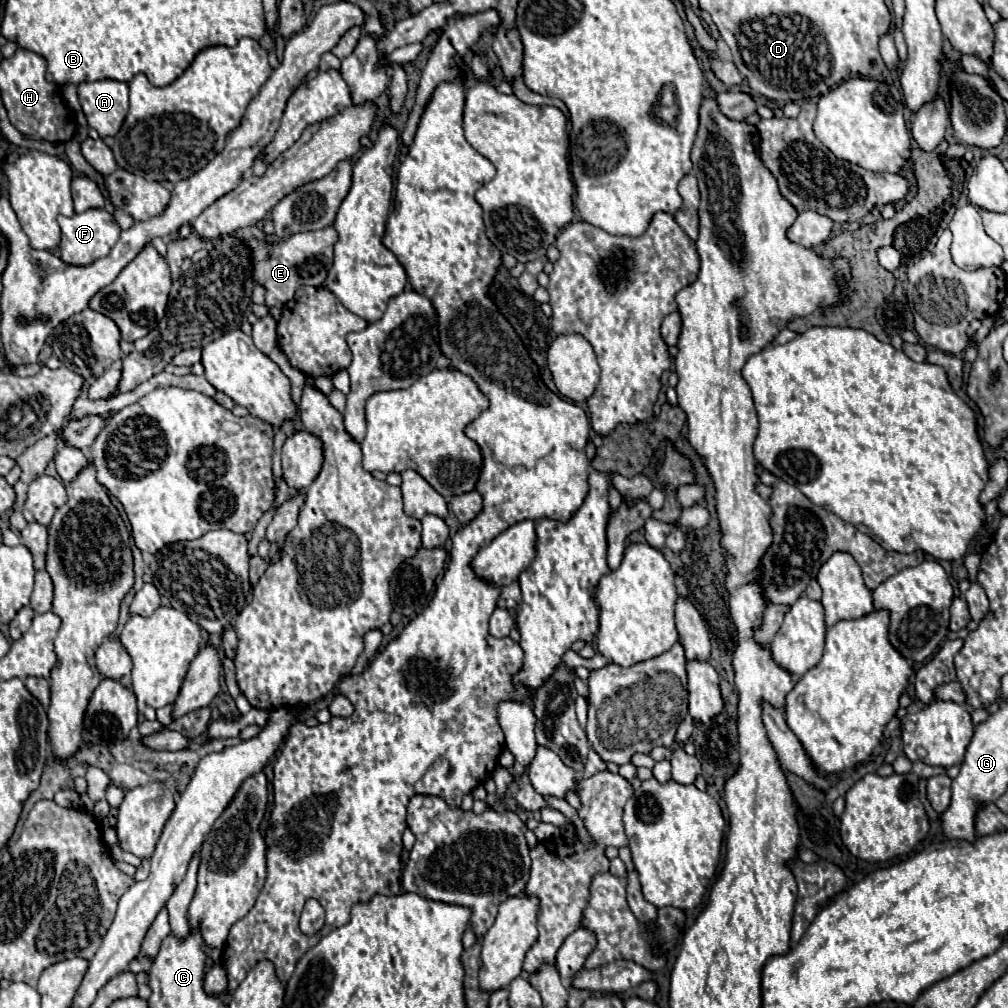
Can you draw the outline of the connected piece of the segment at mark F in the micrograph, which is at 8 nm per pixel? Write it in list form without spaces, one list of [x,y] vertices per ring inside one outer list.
[[[88,209],[84,213],[74,213],[72,217],[60,215],[58,225],[62,229],[62,243],[60,243],[62,255],[60,257],[72,265],[88,265],[108,255],[108,251],[114,247],[116,239],[120,237],[120,225],[106,209]]]

